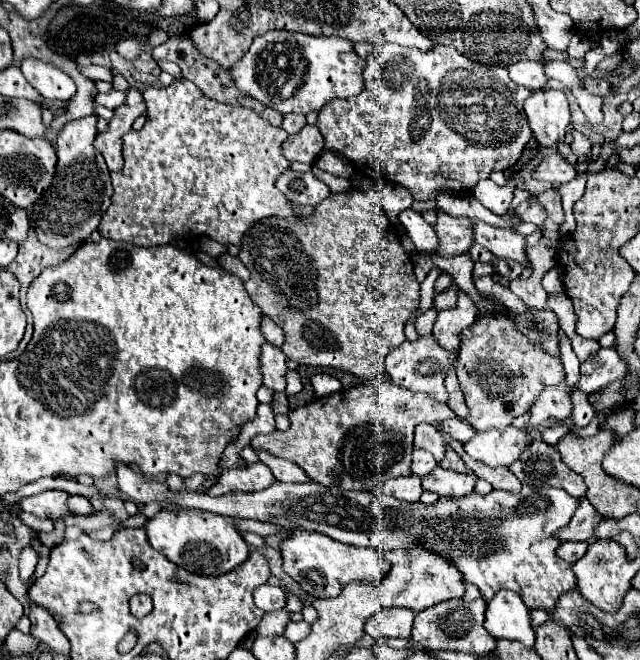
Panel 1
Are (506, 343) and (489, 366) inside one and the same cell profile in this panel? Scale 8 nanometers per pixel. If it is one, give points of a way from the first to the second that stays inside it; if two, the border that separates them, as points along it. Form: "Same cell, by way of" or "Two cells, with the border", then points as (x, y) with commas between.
Same cell, by way of (501, 357)

